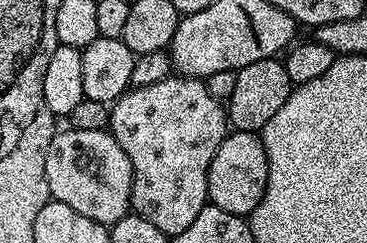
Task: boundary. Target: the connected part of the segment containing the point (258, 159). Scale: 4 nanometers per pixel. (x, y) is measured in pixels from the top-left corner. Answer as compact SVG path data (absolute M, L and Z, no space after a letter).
M249 130L227 133L220 148L216 148L216 156L212 156L212 164L208 168L206 197L209 205L224 208L224 212L248 216L256 208L256 204L260 204L267 184L268 156L264 152L261 137Z

